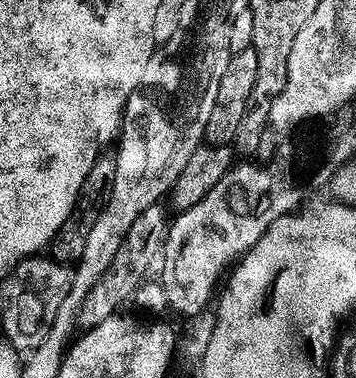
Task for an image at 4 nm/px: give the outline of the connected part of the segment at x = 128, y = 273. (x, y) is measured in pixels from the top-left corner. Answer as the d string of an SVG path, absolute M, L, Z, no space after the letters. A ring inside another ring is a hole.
M162 204L148 207L145 212L137 217L136 222L129 227L129 232L125 235L124 242L117 250L114 259L109 263L108 270L97 279L89 294L85 297L85 302L81 305L81 311L78 313L78 326L88 329L103 323L105 319L113 317L118 309L126 300L134 294L137 286L143 283L151 269L151 264L156 264L160 256L163 241L167 237L169 228L168 210Z

